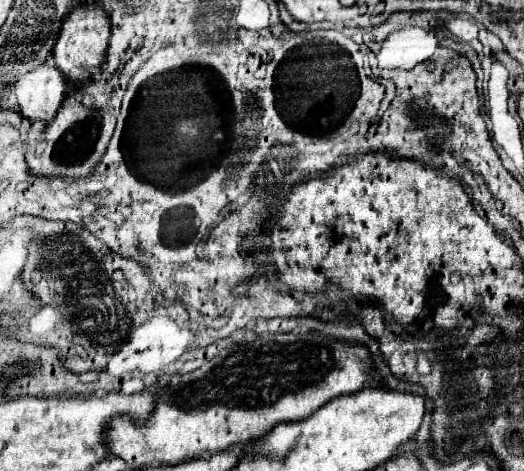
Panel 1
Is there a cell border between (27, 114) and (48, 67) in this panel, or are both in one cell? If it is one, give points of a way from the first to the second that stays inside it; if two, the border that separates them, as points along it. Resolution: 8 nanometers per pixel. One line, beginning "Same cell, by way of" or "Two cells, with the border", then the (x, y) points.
Same cell, by way of (38, 91)

